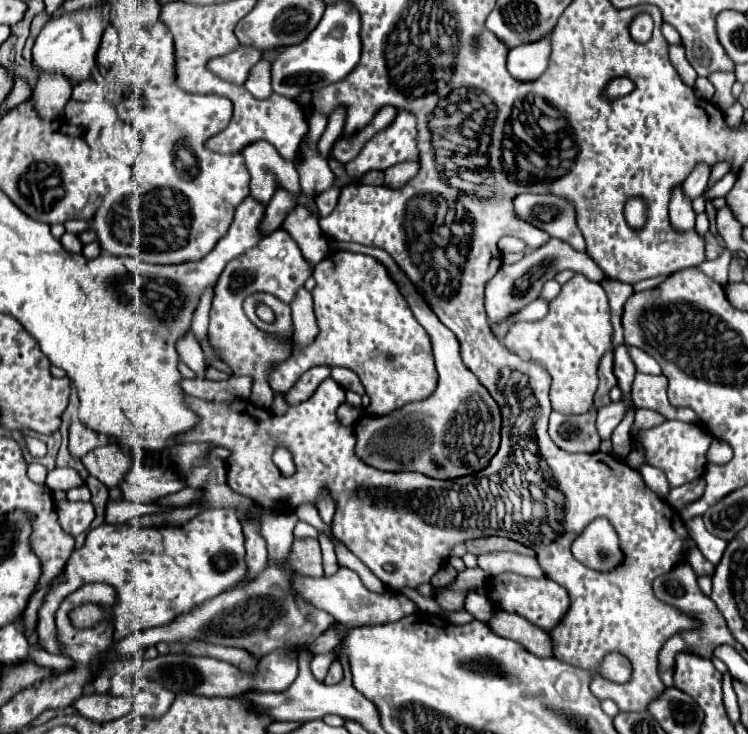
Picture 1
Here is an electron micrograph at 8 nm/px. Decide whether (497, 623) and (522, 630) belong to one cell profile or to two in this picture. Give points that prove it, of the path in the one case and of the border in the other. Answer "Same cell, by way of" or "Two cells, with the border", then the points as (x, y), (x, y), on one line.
Same cell, by way of (510, 624)

